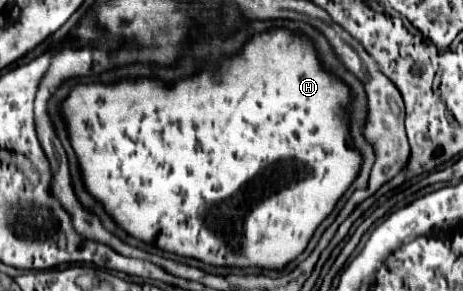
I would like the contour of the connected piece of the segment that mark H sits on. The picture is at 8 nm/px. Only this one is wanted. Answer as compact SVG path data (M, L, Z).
M274 27L254 35L246 43L244 50L231 60L226 60L226 70L217 74L203 70L187 79L182 79L172 87L150 77L141 79L120 79L116 83L72 83L68 97L60 103L60 115L64 119L70 145L76 153L82 183L86 191L104 207L112 221L124 229L134 239L152 243L154 247L186 257L198 259L214 267L260 267L260 269L284 269L290 261L300 257L312 239L316 227L332 213L338 199L346 193L352 181L362 169L362 155L350 141L350 115L348 105L352 103L350 87L328 73L318 57L318 51L304 33L294 33L286 27Z

